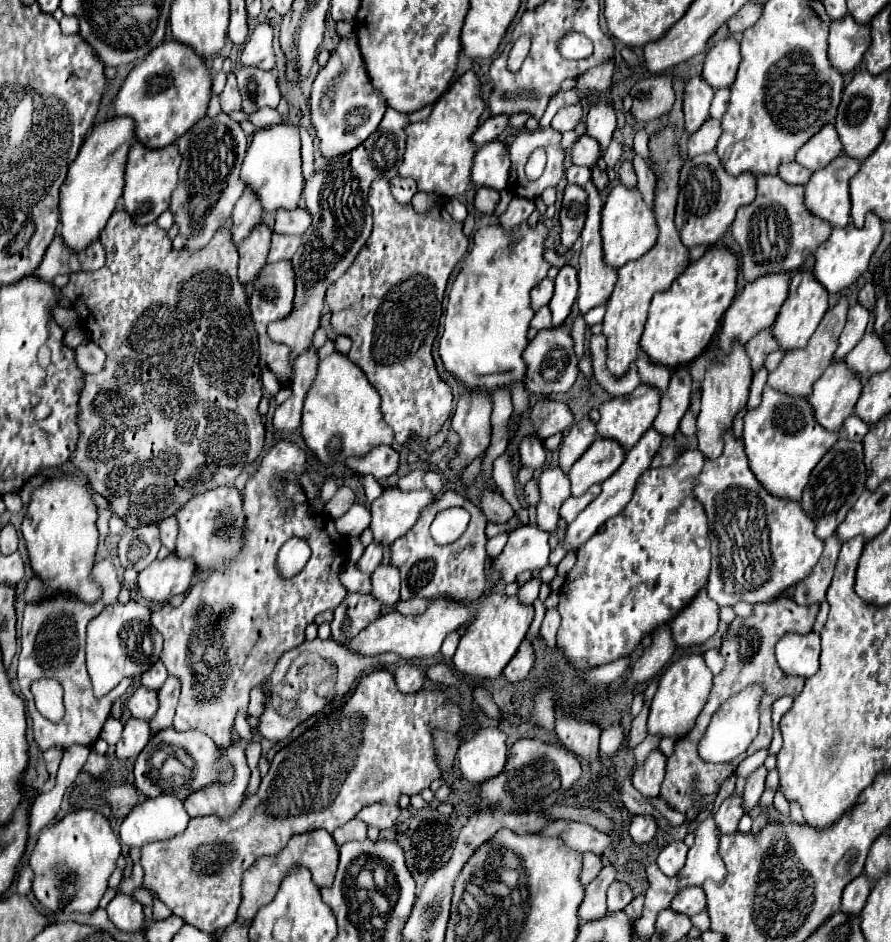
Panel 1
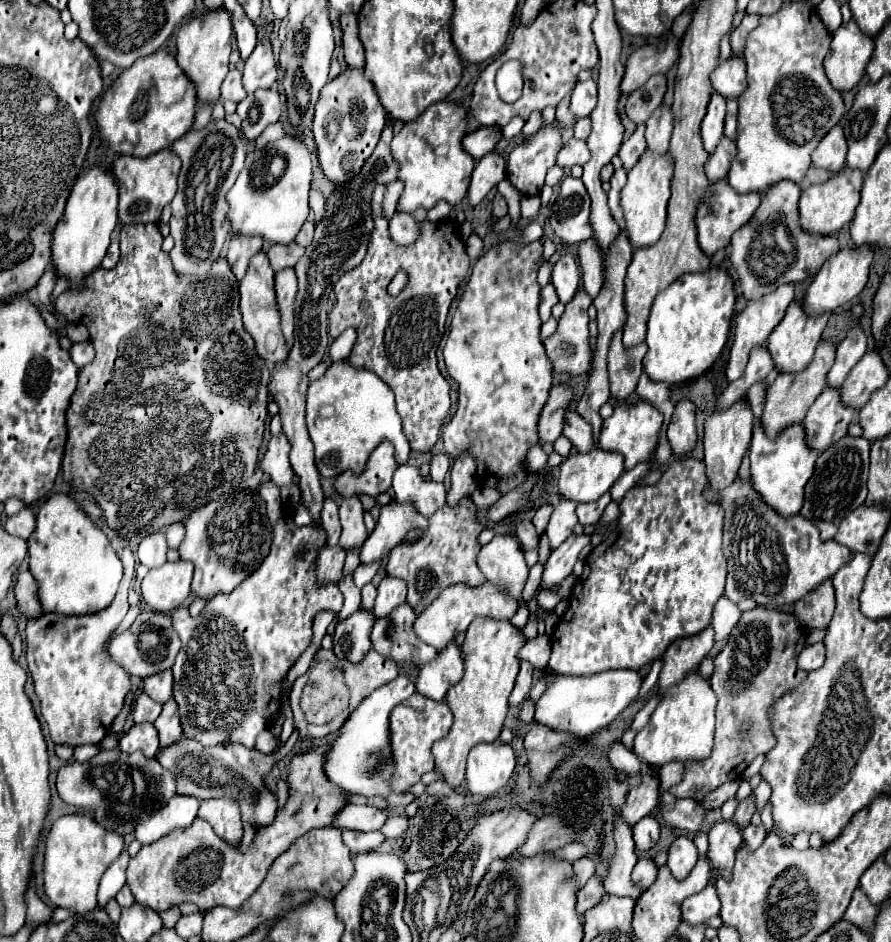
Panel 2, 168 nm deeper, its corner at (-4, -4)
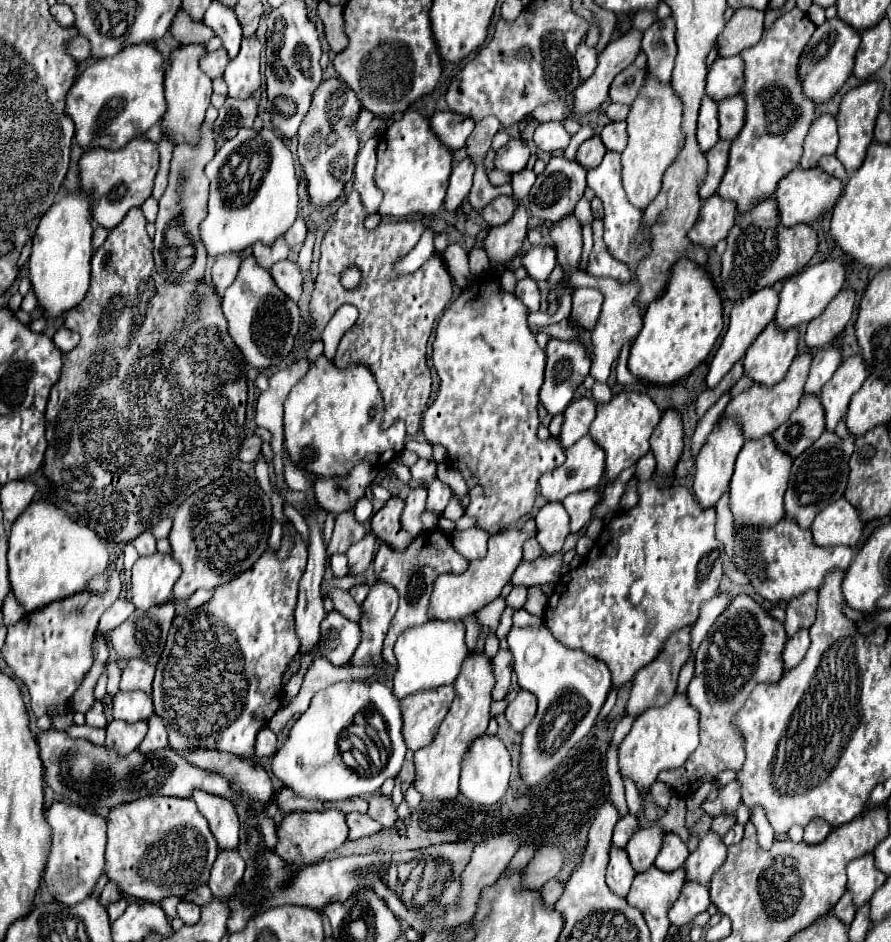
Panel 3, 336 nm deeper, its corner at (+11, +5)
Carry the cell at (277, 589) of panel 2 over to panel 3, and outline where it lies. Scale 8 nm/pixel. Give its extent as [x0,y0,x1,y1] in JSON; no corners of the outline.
[153,524,307,756]

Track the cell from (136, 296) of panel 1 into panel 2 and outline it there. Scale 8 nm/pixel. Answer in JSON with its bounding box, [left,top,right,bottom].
[56,223,270,541]

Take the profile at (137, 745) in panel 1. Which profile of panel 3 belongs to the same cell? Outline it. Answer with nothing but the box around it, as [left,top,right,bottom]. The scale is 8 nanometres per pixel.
[107,720,147,754]

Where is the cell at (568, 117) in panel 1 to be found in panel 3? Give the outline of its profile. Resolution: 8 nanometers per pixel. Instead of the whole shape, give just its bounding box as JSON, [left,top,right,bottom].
[575,42,597,82]

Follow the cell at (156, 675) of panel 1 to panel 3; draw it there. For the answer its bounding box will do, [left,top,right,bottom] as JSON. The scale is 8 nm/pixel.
[121,658,155,694]

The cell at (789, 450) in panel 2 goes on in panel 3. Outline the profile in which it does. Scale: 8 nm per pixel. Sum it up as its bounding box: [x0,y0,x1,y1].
[729,436,791,526]

